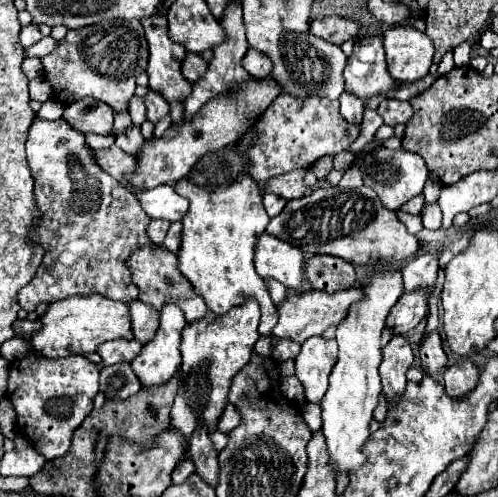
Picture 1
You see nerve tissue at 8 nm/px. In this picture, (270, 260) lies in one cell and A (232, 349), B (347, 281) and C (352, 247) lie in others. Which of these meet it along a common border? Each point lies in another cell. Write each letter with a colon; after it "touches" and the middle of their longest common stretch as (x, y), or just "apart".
A: apart
B: touches (304, 270)
C: touches (287, 242)

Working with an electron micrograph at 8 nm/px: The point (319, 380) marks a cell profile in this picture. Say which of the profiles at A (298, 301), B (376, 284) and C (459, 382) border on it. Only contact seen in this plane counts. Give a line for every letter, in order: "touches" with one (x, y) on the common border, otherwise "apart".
A: touches (311, 336)
B: touches (331, 371)
C: apart

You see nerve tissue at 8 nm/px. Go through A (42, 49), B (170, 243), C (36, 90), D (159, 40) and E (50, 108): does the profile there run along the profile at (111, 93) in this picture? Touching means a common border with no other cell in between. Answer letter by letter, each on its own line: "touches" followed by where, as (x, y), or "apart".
A: touches (52, 51)
B: apart
C: touches (48, 83)
D: touches (147, 44)
E: touches (58, 101)

